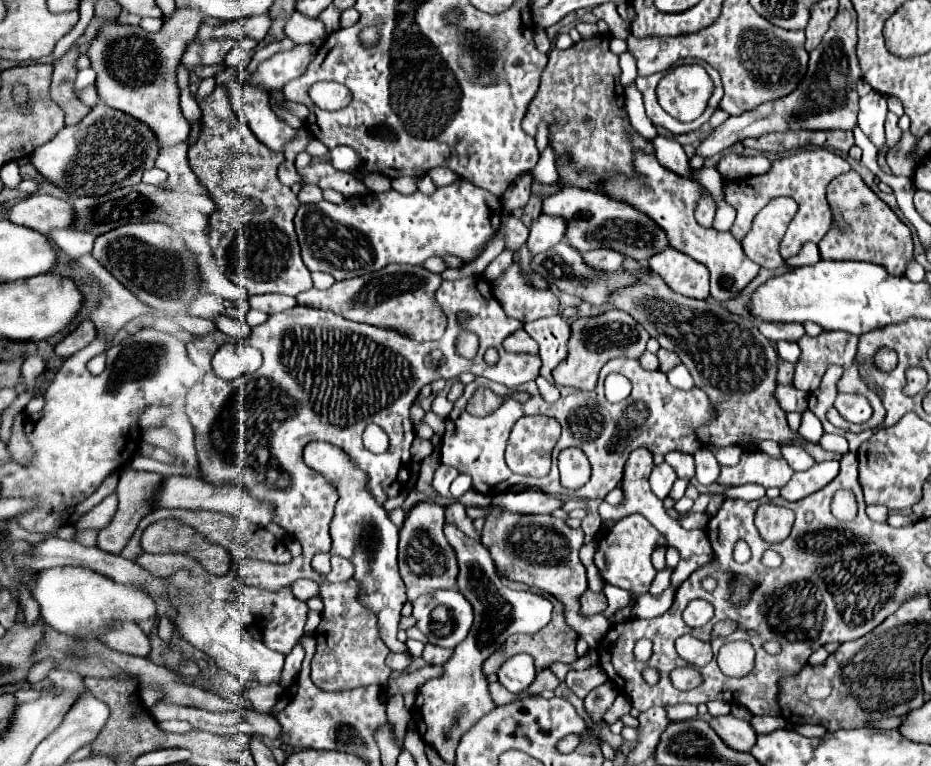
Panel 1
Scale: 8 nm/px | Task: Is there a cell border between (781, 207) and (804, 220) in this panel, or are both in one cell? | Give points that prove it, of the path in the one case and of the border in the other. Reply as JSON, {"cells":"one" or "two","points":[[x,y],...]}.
{"cells":"two","points":[[756,217],[756,214],[772,200],[782,196],[793,198],[798,205],[798,211],[794,218],[792,218],[789,227],[787,227],[783,240]]}

